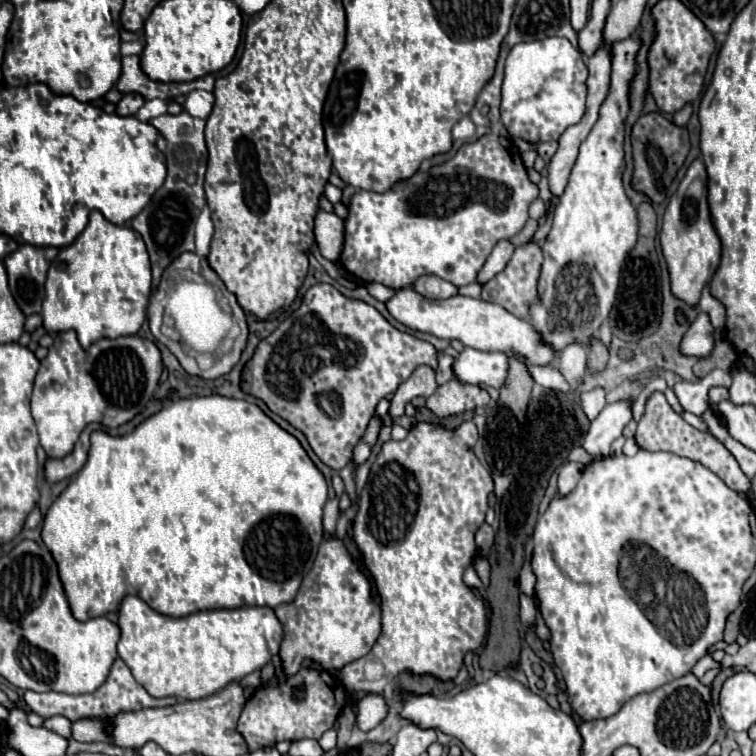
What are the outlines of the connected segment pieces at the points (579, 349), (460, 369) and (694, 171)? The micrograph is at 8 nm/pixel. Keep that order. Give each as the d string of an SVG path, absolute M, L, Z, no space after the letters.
M578 343L568 345L564 349L564 353L560 355L560 363L556 367L564 375L564 379L568 381L570 389L578 389L582 385L582 379L586 373L586 351L584 351L584 347Z
M466 347L454 363L456 377L472 385L488 385L500 389L508 377L508 353L484 353L472 347Z
M696 159L690 165L686 177L682 179L678 191L672 195L666 207L660 231L660 245L670 271L672 295L676 299L682 299L690 307L696 307L702 289L710 283L720 263L720 239L710 221L710 211L706 201L706 171L700 159Z

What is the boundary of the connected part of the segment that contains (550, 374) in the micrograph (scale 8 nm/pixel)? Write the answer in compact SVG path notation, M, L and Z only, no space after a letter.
M524 363L528 367L528 373L532 375L532 379L546 387L546 389L566 389L566 381L562 379L562 375L556 371L556 367L532 367L532 363Z

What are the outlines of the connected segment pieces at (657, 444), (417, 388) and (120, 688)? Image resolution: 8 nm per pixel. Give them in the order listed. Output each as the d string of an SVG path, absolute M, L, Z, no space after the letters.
M654 391L646 403L646 413L638 423L636 429L636 443L646 449L646 451L670 451L674 455L682 455L688 457L692 461L702 463L704 467L708 467L712 473L716 473L730 489L738 491L738 493L746 493L750 489L750 481L744 475L744 471L740 469L738 461L734 459L734 455L710 433L704 433L692 425L688 425L666 401L666 397L660 391Z
M420 367L418 371L414 371L410 375L410 379L406 379L396 390L396 395L390 401L390 411L388 411L390 417L396 419L396 417L404 415L405 406L414 397L428 398L436 391L437 387L436 371L428 369L428 367Z
M116 659L110 675L106 677L106 681L92 693L84 693L84 695L68 695L68 693L58 693L58 691L48 691L48 693L36 693L36 691L26 691L24 693L24 701L26 705L38 713L40 717L48 719L54 715L62 715L66 719L80 721L80 719L100 719L106 725L108 735L112 735L112 721L118 713L124 711L140 711L146 707L168 707L168 705L176 705L178 699L176 697L164 697L164 699L154 699L150 697L144 687L140 683L136 683L136 679L132 677L130 669L126 667L126 663L122 659Z

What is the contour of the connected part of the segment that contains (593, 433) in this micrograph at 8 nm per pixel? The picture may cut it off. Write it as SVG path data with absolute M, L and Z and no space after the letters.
M622 399L612 405L606 405L600 415L592 421L590 431L586 433L584 449L594 457L608 457L610 445L622 435L622 429L632 421L632 401Z

